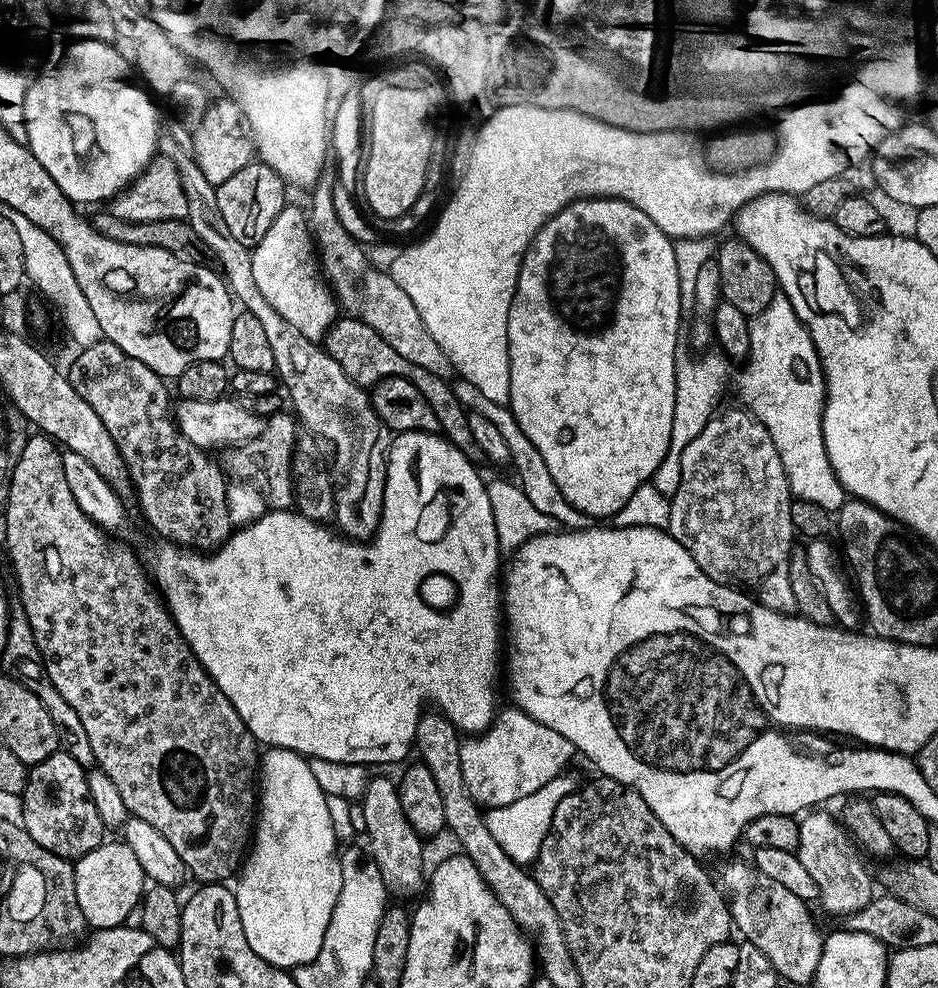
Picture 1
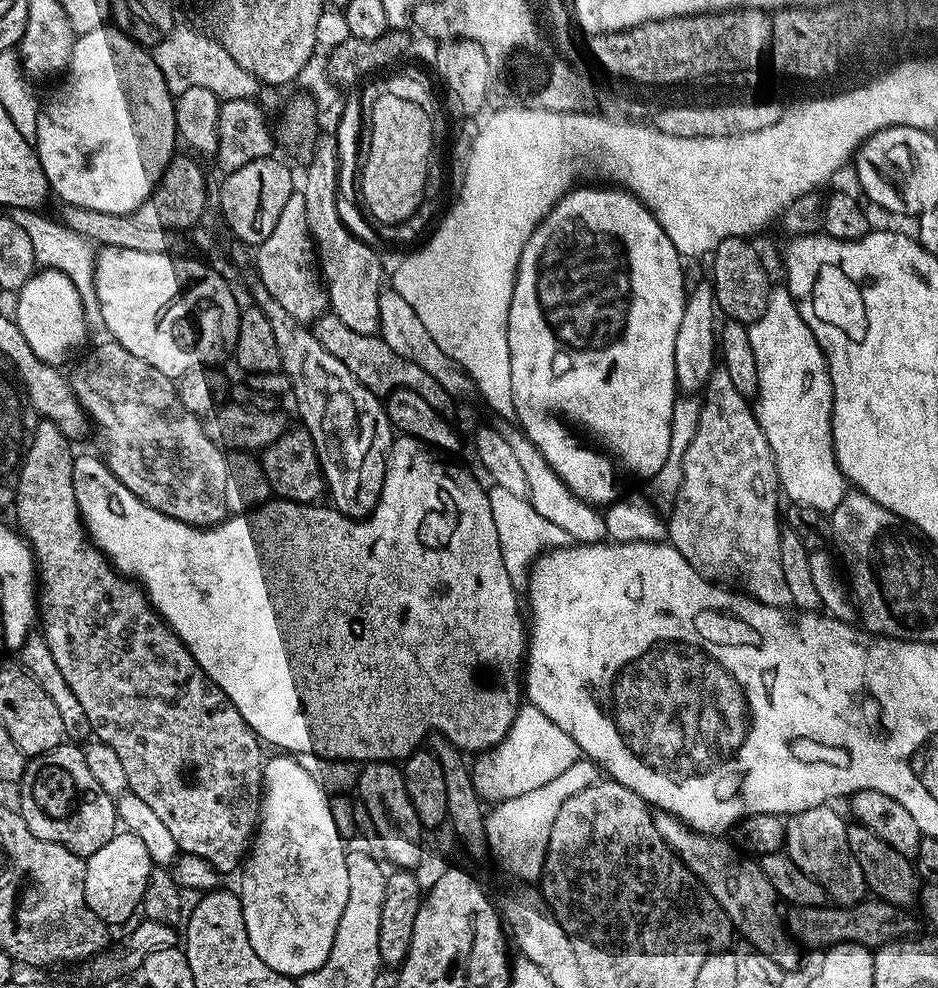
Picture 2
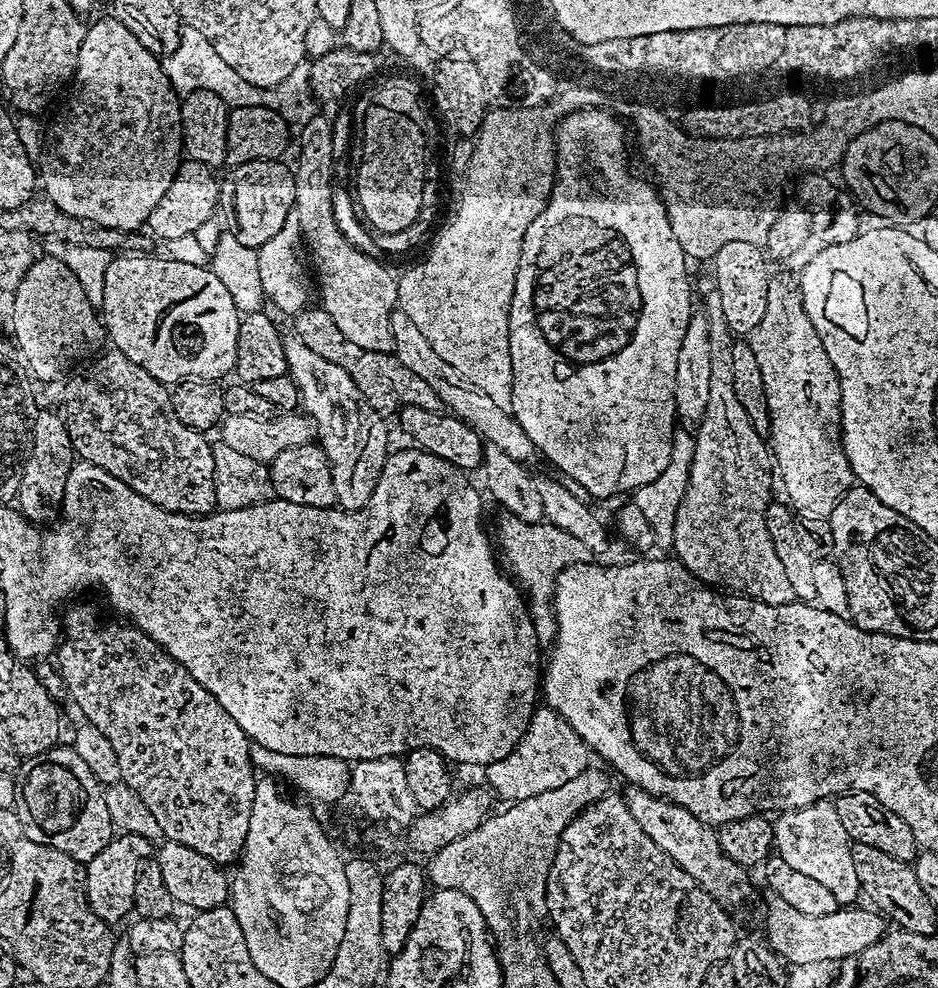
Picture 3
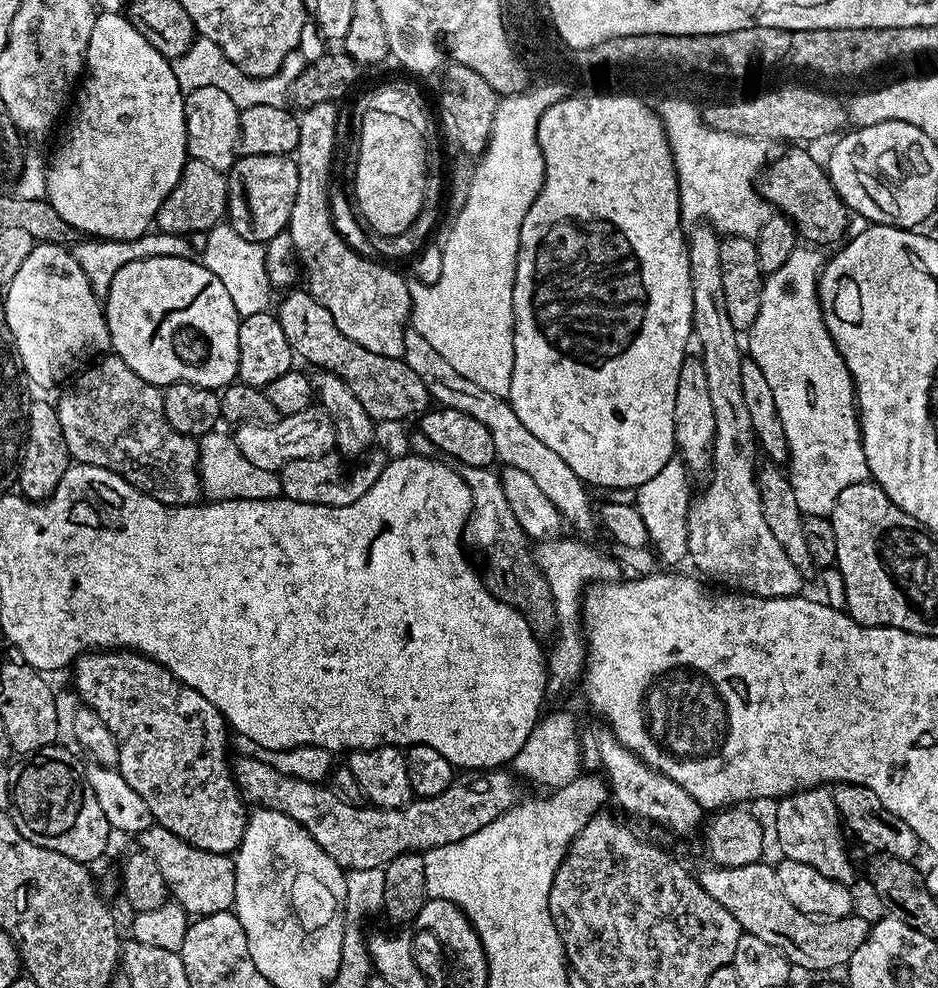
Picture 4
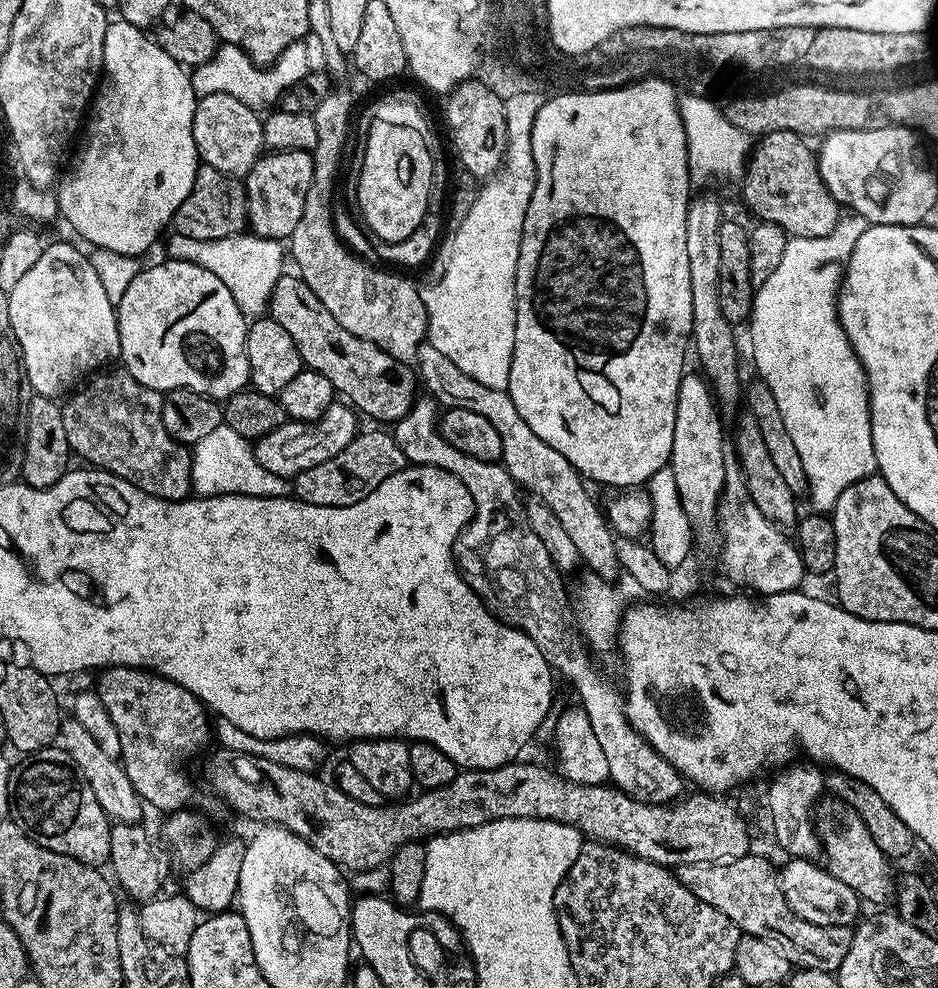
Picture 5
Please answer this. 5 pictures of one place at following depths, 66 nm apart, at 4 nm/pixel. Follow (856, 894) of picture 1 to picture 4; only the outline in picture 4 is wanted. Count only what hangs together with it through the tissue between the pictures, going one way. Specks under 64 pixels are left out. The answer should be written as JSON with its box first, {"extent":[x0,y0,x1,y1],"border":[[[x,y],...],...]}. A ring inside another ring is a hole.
{"extent":[776,786,852,885],"border":[[[824,786],[797,790],[791,796],[783,797],[776,806],[776,840],[784,851],[783,855],[794,862],[814,866],[814,870],[826,874],[826,878],[851,885],[852,860],[844,845],[845,833],[831,791]]]}

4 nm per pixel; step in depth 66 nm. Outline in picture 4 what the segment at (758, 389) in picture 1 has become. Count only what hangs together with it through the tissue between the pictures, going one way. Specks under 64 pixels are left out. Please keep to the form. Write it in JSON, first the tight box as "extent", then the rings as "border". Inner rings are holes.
{"extent":[746,246,869,517],"border":[[[798,246],[794,250],[794,254],[790,254],[790,258],[786,258],[786,262],[782,266],[778,266],[778,270],[767,273],[764,282],[764,292],[760,296],[760,309],[758,310],[758,318],[753,322],[750,331],[746,336],[746,348],[750,351],[751,359],[759,360],[764,365],[764,373],[766,374],[766,382],[770,382],[770,390],[774,390],[774,402],[778,405],[778,414],[782,422],[782,430],[786,430],[786,442],[788,443],[788,459],[790,461],[790,479],[794,486],[794,498],[798,498],[798,506],[804,516],[826,516],[831,517],[834,506],[838,502],[838,494],[842,494],[842,490],[846,490],[846,486],[854,486],[855,484],[863,484],[869,479],[868,463],[866,462],[866,454],[862,446],[862,438],[860,437],[860,417],[856,411],[856,387],[852,385],[852,375],[846,366],[846,362],[842,358],[842,354],[838,354],[838,350],[834,346],[834,342],[830,338],[830,334],[826,330],[826,322],[824,315],[820,309],[820,293],[818,291],[818,277],[820,269],[826,263],[825,253],[817,250],[812,246]]]}

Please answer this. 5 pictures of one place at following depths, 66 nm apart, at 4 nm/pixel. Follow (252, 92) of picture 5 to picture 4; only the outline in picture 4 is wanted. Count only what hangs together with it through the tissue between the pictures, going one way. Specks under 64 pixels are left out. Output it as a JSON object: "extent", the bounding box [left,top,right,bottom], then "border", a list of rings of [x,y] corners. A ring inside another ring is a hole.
{"extent":[174,38,305,110],"border":[[[203,38],[197,39],[188,52],[177,55],[174,60],[176,77],[185,93],[202,90],[202,86],[218,86],[218,90],[230,94],[230,102],[234,102],[241,110],[250,106],[283,105],[284,95],[289,95],[293,82],[300,77],[305,66],[305,53],[297,50],[285,58],[284,67],[279,72],[259,80],[248,76],[238,66],[234,66],[234,62],[230,62],[230,58],[218,45]]]}

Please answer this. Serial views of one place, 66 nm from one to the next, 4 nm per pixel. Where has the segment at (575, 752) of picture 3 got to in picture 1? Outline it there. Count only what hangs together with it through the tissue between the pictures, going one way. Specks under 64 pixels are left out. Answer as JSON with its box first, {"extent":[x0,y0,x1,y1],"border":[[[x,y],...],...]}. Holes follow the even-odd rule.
{"extent":[460,706,574,809],"border":[[[515,706],[501,707],[485,732],[469,735],[461,743],[460,753],[470,794],[485,809],[510,806],[510,802],[542,790],[546,782],[562,775],[574,757],[572,744],[558,730],[542,726],[542,722]]]}

